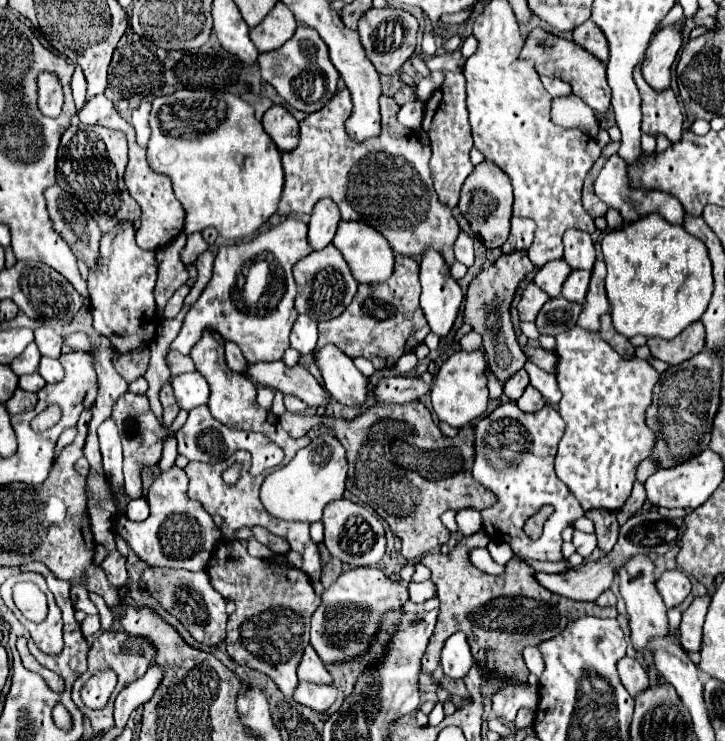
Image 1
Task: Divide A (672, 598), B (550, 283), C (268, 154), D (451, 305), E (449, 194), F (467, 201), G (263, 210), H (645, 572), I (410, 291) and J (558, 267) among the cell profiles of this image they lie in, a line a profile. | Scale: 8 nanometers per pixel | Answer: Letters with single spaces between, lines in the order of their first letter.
A
B J
C G
D
E
F
H
I

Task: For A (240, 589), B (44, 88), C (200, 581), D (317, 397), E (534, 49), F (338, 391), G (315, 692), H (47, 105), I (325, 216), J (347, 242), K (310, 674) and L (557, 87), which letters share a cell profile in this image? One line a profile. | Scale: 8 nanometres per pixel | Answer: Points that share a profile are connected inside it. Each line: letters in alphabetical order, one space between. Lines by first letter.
A
B H
C
D
E
F
G
I
J
K
L

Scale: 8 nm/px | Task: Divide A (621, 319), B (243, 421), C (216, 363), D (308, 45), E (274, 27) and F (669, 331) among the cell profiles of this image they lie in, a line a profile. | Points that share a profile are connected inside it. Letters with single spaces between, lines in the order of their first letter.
A F
B C
D
E

